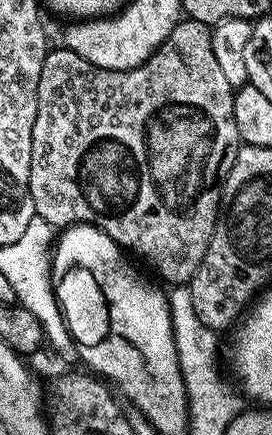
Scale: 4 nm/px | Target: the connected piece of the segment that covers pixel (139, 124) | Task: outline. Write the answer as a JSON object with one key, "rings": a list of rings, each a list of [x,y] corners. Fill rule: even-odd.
{"rings":[[[185,17],[166,36],[166,40],[145,62],[133,70],[107,70],[82,60],[73,50],[67,48],[49,49],[42,64],[42,76],[38,80],[38,112],[34,120],[32,133],[32,155],[30,156],[30,196],[34,200],[36,217],[49,222],[54,228],[69,226],[97,226],[110,240],[114,240],[125,252],[145,258],[166,281],[171,284],[188,284],[196,275],[196,269],[206,256],[210,236],[216,227],[216,217],[220,214],[220,191],[222,179],[230,172],[236,154],[242,145],[238,136],[238,124],[234,124],[234,88],[222,68],[218,65],[218,56],[214,56],[212,26]]]}

